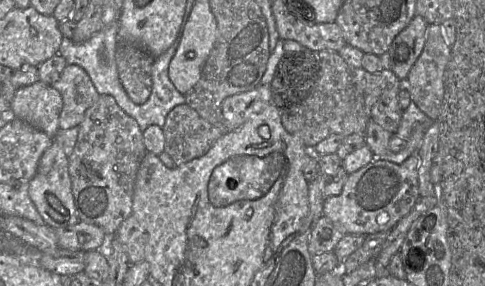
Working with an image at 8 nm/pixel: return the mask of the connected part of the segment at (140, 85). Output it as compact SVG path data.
M118 43L115 59L119 79L135 104L144 104L152 91L152 66L155 58L141 45Z

